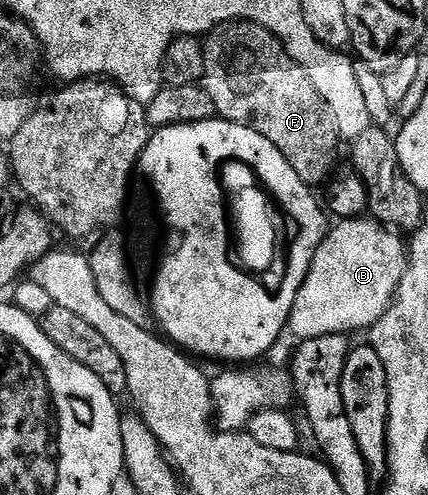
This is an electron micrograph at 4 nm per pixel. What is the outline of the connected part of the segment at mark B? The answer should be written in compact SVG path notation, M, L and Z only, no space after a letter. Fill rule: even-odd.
M373 217L344 219L335 224L335 227L333 224L327 230L320 249L316 249L316 257L308 269L308 277L304 277L304 285L300 285L300 293L296 293L296 301L292 305L288 331L298 341L325 335L346 335L350 331L365 332L376 321L380 321L380 317L384 317L384 313L394 302L394 296L397 295L398 286L406 272L408 247L397 230L379 223Z

